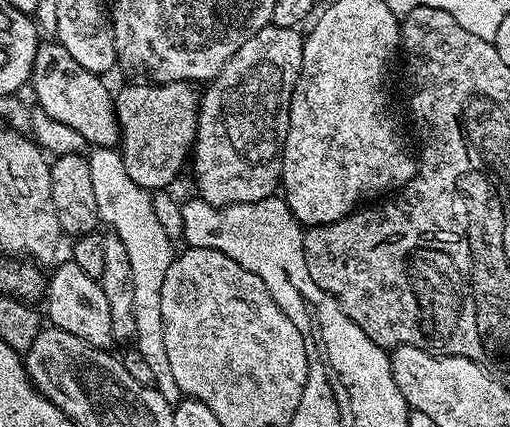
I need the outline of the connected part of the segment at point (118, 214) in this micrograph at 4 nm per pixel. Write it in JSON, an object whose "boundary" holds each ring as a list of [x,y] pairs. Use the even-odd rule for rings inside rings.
{"boundary":[[[94,148],[88,157],[101,225],[110,226],[106,227],[109,233],[124,244],[128,265],[132,268],[132,304],[136,304],[133,345],[142,342],[138,351],[141,356],[146,354],[145,362],[150,362],[150,354],[162,354],[162,358],[168,358],[168,351],[164,349],[164,316],[160,316],[160,288],[164,288],[164,276],[168,276],[168,268],[175,260],[175,243],[156,217],[151,191],[140,188],[136,180],[128,180],[128,172],[124,172],[122,156],[117,149]]]}

